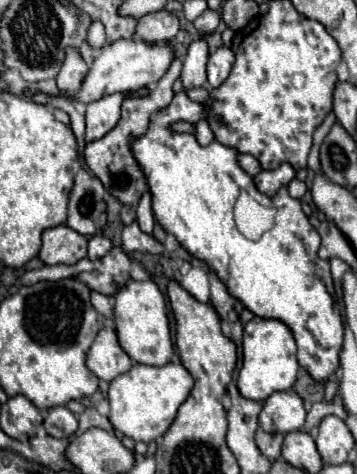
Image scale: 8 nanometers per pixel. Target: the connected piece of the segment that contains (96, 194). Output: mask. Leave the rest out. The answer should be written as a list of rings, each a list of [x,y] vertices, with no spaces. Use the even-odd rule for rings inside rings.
[[[86,168],[76,172],[66,224],[84,236],[98,234],[106,224],[104,186],[98,184],[98,180]]]

